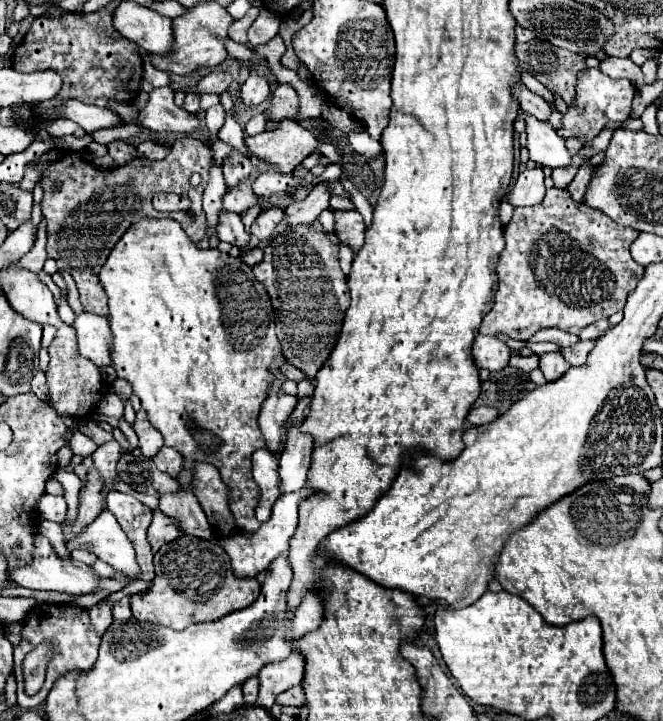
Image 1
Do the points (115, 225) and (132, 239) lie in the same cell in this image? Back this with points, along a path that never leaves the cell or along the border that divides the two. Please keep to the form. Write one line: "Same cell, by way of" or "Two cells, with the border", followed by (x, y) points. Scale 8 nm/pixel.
Two cells, with the border (103, 267), (112, 249), (122, 238), (122, 235), (135, 224), (138, 224), (141, 218), (166, 218)

